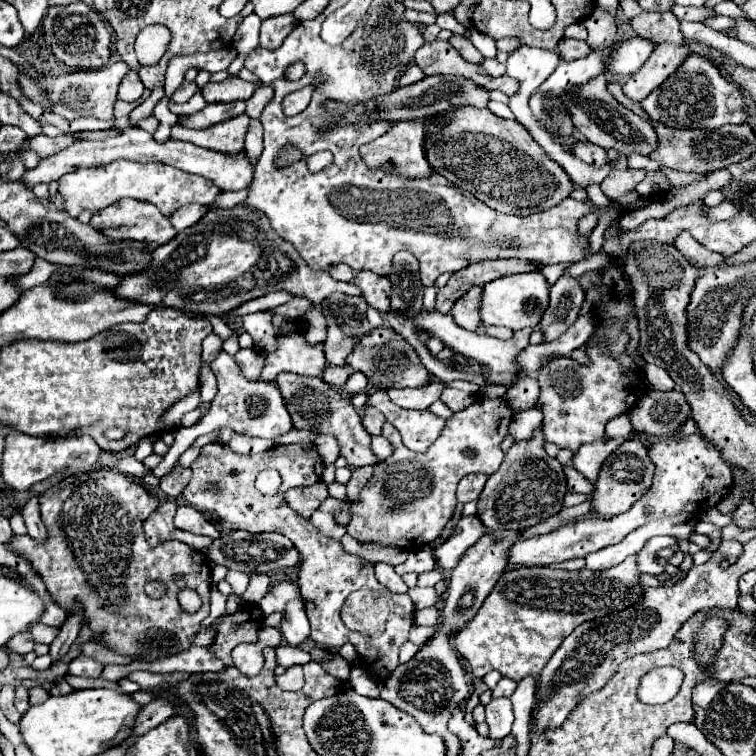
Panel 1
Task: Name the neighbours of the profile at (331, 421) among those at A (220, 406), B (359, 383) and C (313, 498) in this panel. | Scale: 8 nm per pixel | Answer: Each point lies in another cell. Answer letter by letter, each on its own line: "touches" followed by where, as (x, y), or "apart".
A: touches (284, 403)
B: touches (345, 394)
C: apart

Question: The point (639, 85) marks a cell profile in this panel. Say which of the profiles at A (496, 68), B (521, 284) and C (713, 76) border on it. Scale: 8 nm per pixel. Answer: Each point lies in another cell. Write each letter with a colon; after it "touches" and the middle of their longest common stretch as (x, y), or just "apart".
A: apart
B: apart
C: touches (665, 78)

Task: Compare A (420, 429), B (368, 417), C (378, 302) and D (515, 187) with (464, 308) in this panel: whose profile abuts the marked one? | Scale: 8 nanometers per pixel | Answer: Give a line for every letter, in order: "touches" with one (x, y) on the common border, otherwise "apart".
A: apart
B: apart
C: apart
D: apart

